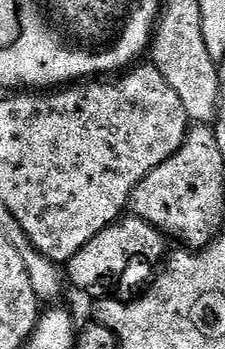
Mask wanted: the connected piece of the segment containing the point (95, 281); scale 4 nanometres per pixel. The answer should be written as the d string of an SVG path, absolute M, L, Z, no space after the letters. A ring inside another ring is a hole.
M121 216L111 222L105 230L95 234L85 246L78 248L74 256L70 256L66 263L67 285L69 282L74 289L81 290L84 294L92 294L93 299L112 296L117 291L124 296L131 295L153 277L152 265L155 262L156 265L163 263L166 257L164 242L166 243L166 235L146 220L135 216Z

